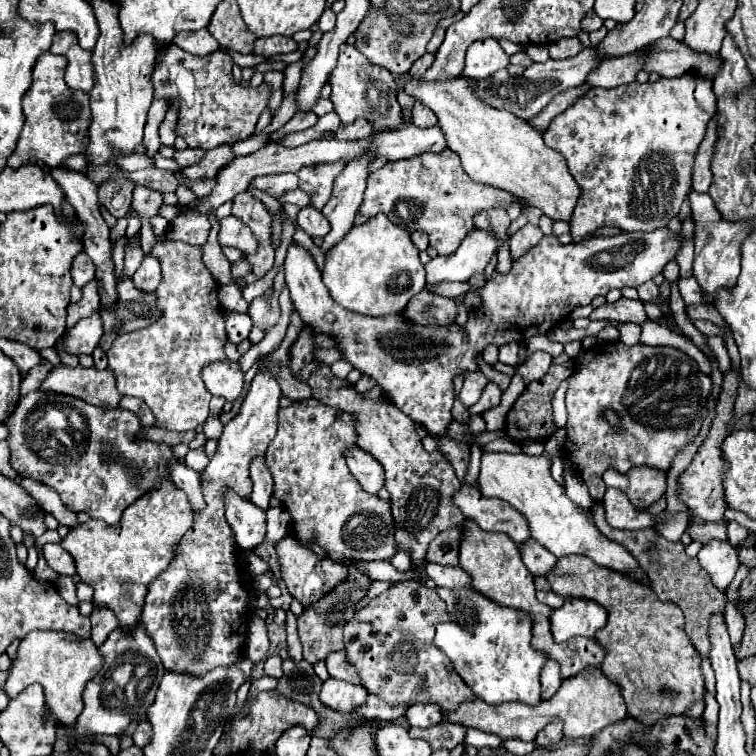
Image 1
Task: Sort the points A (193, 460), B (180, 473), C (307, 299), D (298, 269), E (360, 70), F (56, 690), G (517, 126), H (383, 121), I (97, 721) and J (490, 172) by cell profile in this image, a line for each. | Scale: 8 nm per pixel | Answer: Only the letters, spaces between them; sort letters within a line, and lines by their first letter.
A
B
C D
E H
F
G J
I

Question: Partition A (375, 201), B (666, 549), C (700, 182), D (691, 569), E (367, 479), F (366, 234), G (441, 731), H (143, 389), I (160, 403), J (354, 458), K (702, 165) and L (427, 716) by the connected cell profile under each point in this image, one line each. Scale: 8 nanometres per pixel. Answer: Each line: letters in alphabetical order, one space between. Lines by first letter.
A
B D
C K
E J
F
G
H I
L

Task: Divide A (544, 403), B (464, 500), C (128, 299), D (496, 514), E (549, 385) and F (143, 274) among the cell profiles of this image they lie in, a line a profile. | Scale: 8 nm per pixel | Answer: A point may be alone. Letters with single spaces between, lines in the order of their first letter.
A E
B D
C
F

